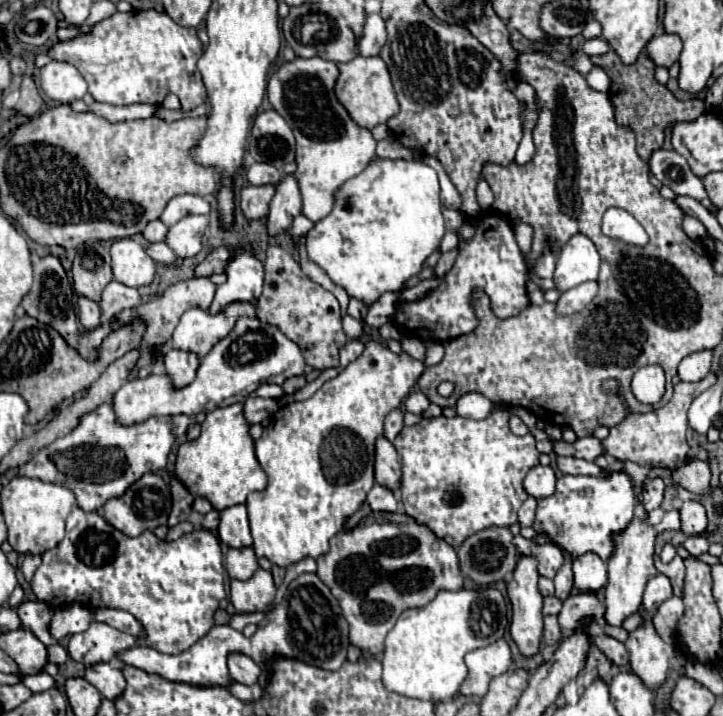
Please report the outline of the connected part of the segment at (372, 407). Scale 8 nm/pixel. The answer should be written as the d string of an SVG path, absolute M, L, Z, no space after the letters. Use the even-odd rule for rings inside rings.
M365 342L363 354L345 370L341 370L339 376L327 380L309 400L285 404L271 416L263 436L255 442L257 460L269 482L263 492L251 492L245 502L257 558L265 556L273 564L287 568L305 556L317 558L319 554L327 554L329 540L343 528L347 516L359 510L367 492L375 484L375 440L383 434L385 416L393 408L401 406L423 370L423 362L403 352L393 354L381 342Z

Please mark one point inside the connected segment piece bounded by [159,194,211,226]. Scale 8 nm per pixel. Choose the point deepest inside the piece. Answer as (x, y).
(181, 206)

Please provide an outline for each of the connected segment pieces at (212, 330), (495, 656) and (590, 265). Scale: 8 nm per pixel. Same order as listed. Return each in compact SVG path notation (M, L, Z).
M235 302L217 316L211 316L209 312L203 312L199 308L191 308L187 310L187 314L181 316L175 328L171 336L171 348L193 352L203 358L221 338L231 332L237 318L241 316L255 318L255 304Z
M499 640L491 646L469 652L465 656L465 664L469 668L469 674L461 684L461 694L473 694L481 698L487 692L489 680L507 672L513 666L513 658L509 644L505 640Z
M575 234L559 252L557 270L553 276L555 286L565 292L587 280L597 280L599 264L601 260L595 244L585 234Z

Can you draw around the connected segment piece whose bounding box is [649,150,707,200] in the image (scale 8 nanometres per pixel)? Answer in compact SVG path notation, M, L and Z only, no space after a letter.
M657 150L651 156L649 166L655 178L669 186L675 194L691 196L695 200L703 200L707 196L701 178L691 172L687 160L675 150Z

